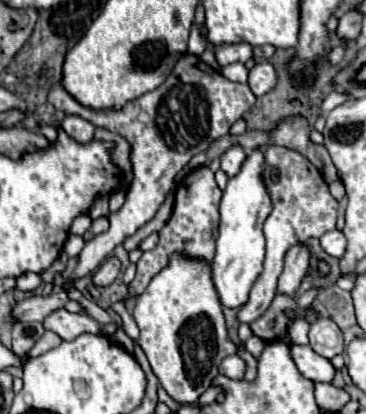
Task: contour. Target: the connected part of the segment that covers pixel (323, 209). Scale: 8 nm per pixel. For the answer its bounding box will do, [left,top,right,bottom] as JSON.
[239,145,339,323]

